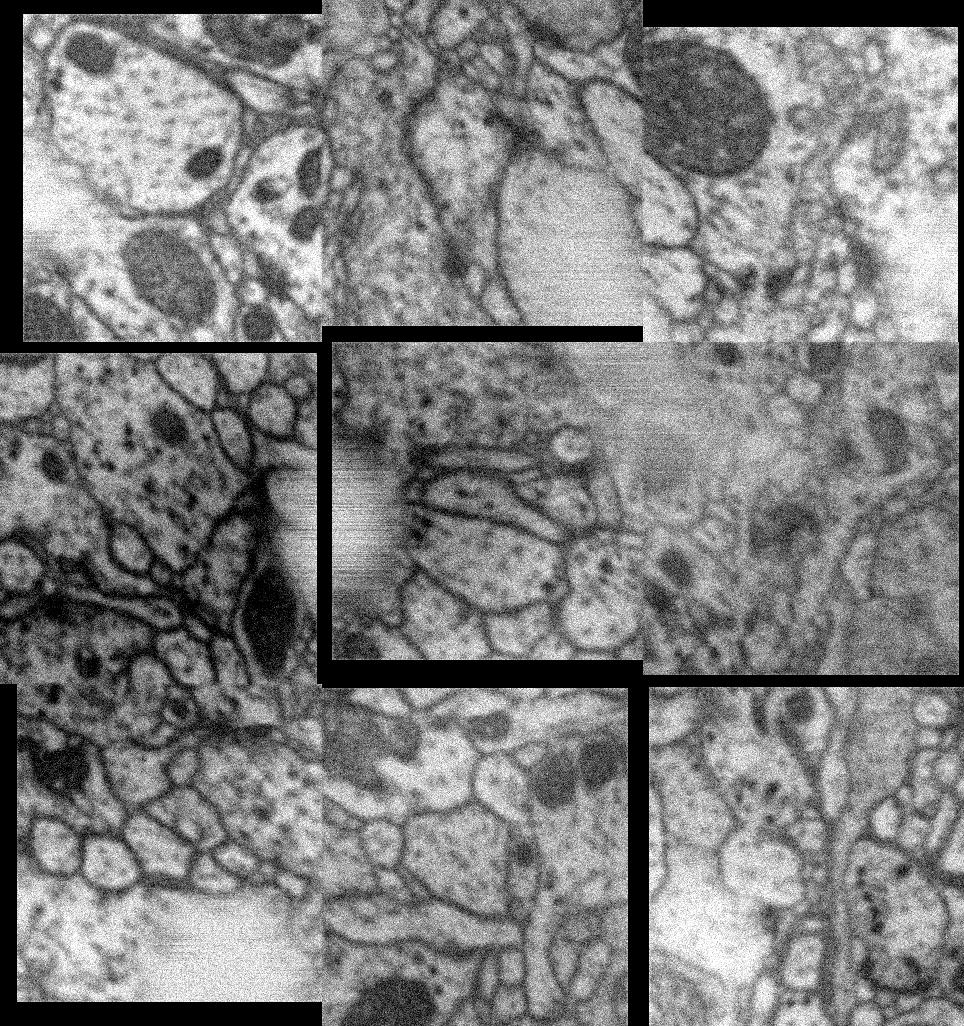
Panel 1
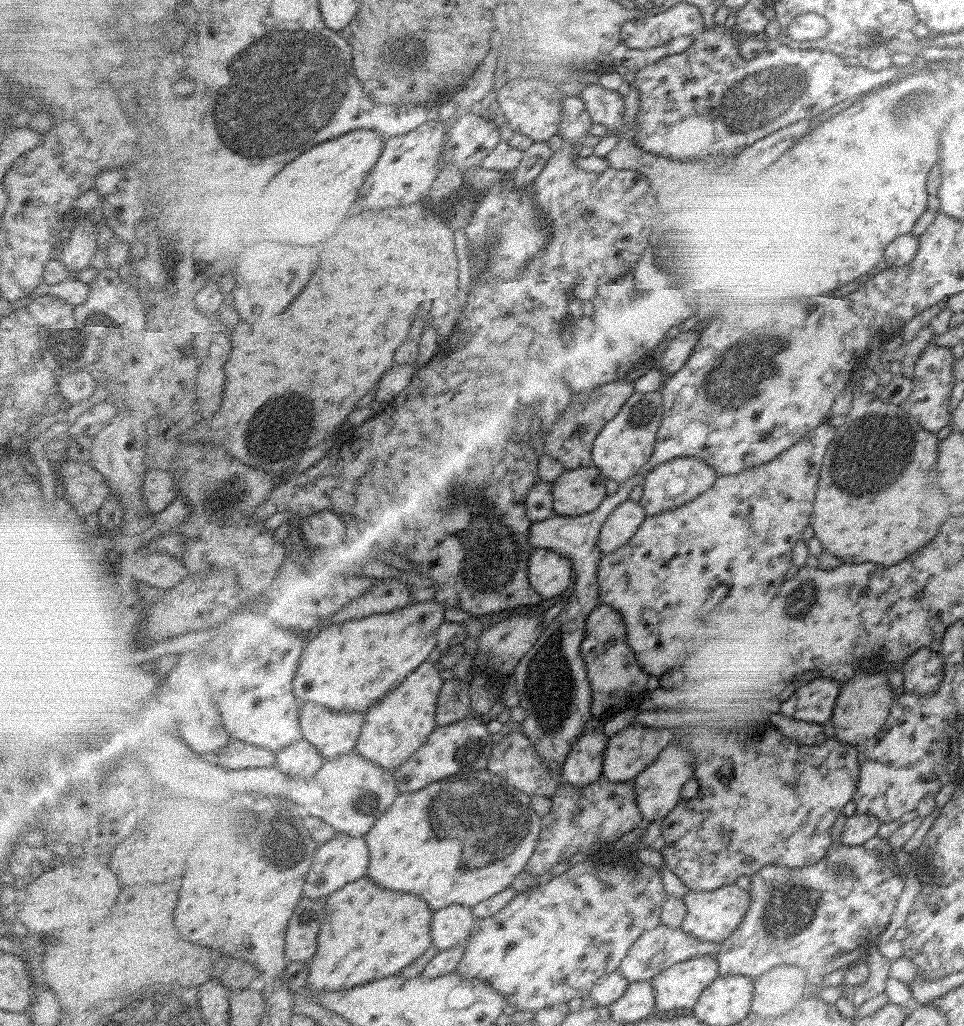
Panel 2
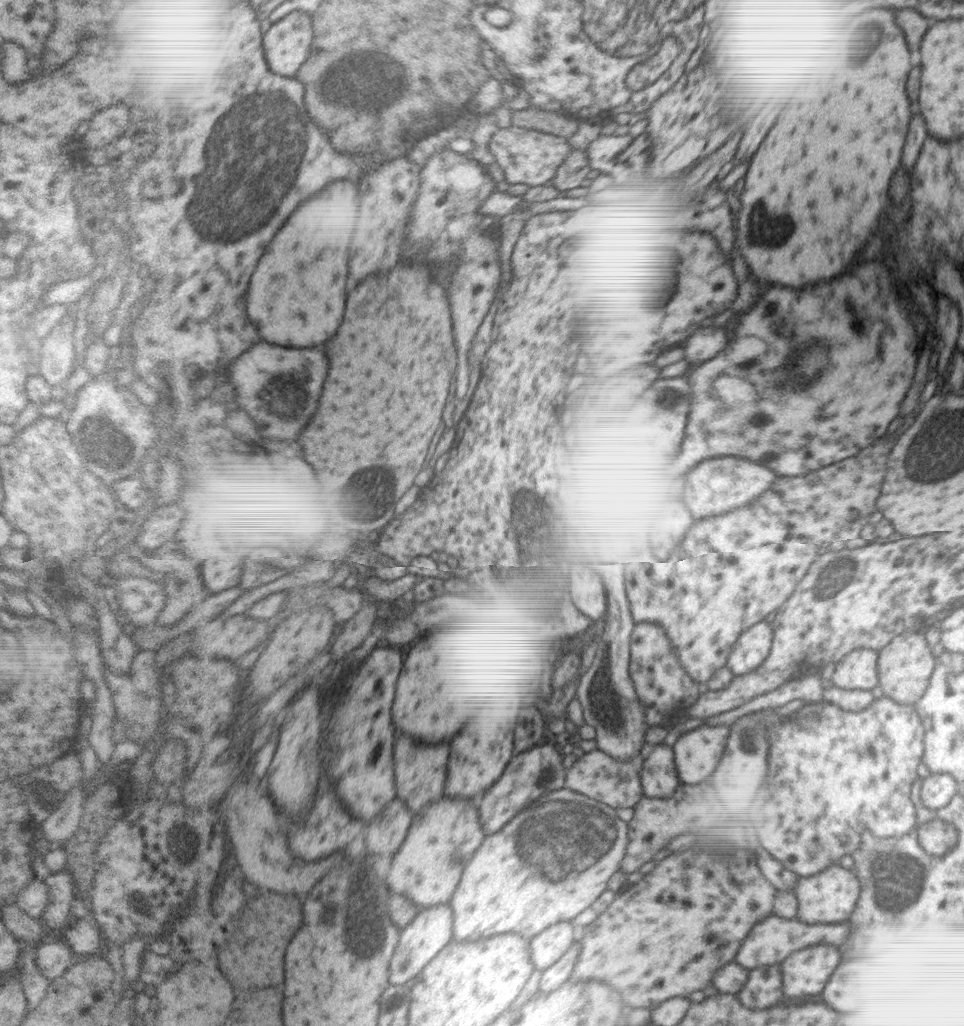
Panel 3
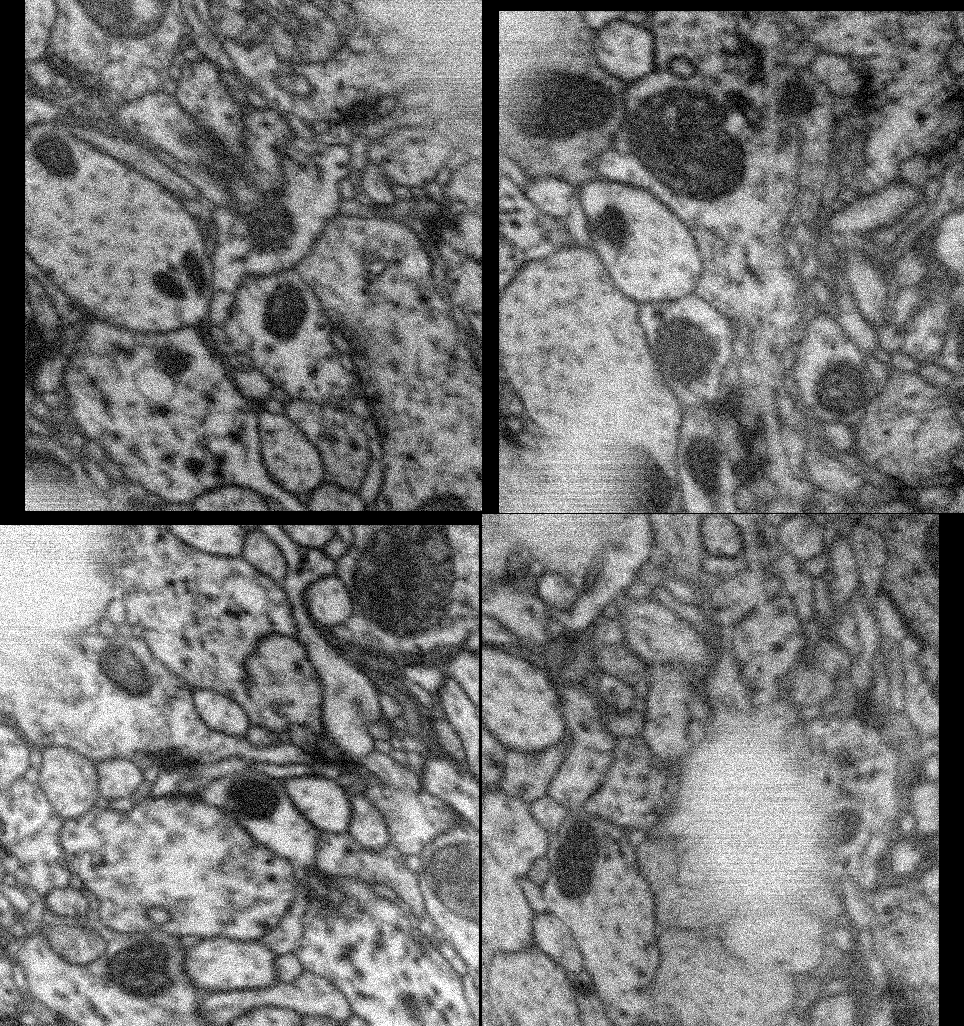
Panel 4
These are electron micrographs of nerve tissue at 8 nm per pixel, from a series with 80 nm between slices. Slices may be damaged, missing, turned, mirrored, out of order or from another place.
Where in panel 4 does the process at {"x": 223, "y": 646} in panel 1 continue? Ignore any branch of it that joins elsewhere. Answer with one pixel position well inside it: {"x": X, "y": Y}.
{"x": 370, "y": 830}

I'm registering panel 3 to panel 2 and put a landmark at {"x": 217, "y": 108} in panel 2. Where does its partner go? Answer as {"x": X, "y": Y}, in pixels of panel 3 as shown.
{"x": 186, "y": 203}

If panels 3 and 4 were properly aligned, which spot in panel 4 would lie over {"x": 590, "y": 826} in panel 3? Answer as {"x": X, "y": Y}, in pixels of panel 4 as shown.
{"x": 445, "y": 871}

